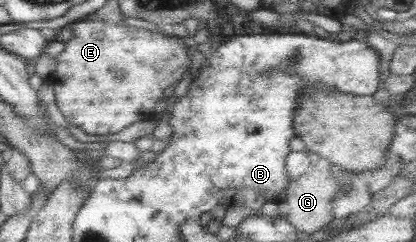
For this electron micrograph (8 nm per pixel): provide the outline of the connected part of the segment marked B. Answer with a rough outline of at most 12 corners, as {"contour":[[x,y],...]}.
{"contour":[[226,33],[123,179],[178,226],[290,184],[298,99],[379,90],[352,36]]}

